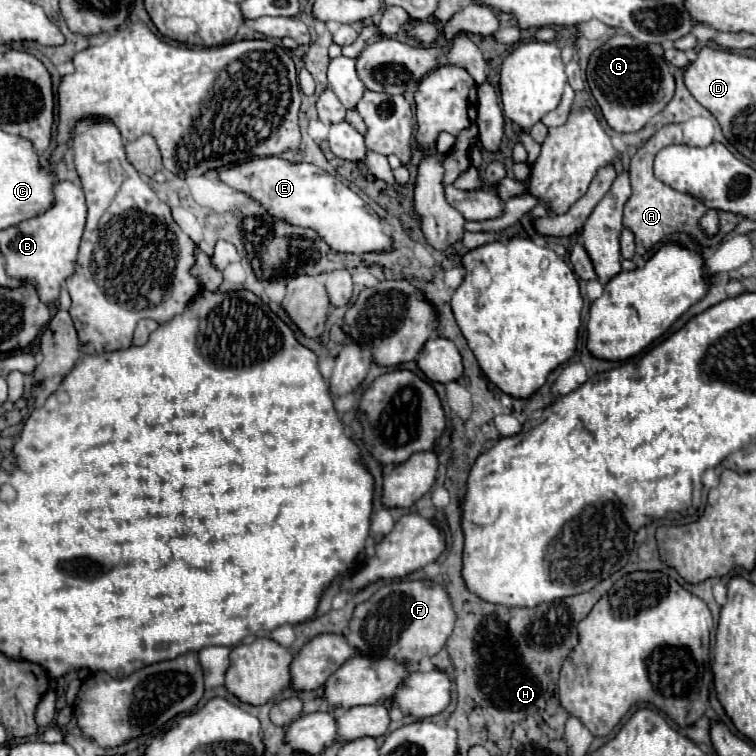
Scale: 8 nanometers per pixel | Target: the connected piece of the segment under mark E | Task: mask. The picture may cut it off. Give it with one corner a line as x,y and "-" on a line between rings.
279,156
251,158
241,166
221,170
219,180
249,194
271,216
301,228
315,230
329,248
337,252
381,252
391,250
391,238
381,230
381,220
343,182
307,162
289,162

